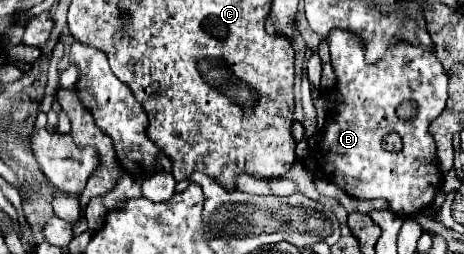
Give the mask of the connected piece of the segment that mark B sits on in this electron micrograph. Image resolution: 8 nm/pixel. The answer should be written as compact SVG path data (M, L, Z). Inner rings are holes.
M332 29L328 41L330 41L330 65L336 75L334 93L338 95L338 105L334 107L334 111L328 113L326 125L316 143L316 155L312 155L316 169L320 169L326 177L330 177L330 181L338 189L342 189L348 197L368 201L386 199L388 211L392 211L398 217L414 217L426 211L442 189L442 171L438 165L438 153L428 129L432 119L436 119L444 111L448 99L446 93L448 77L444 73L442 63L430 51L418 45L410 45L406 41L398 41L386 49L384 57L376 65L366 65L364 59L366 41L360 39L356 33L344 29ZM404 101L416 101L416 115L412 115L410 119L402 119L396 113L396 109ZM388 133L400 135L402 149L398 153L386 151L382 147L384 135Z

